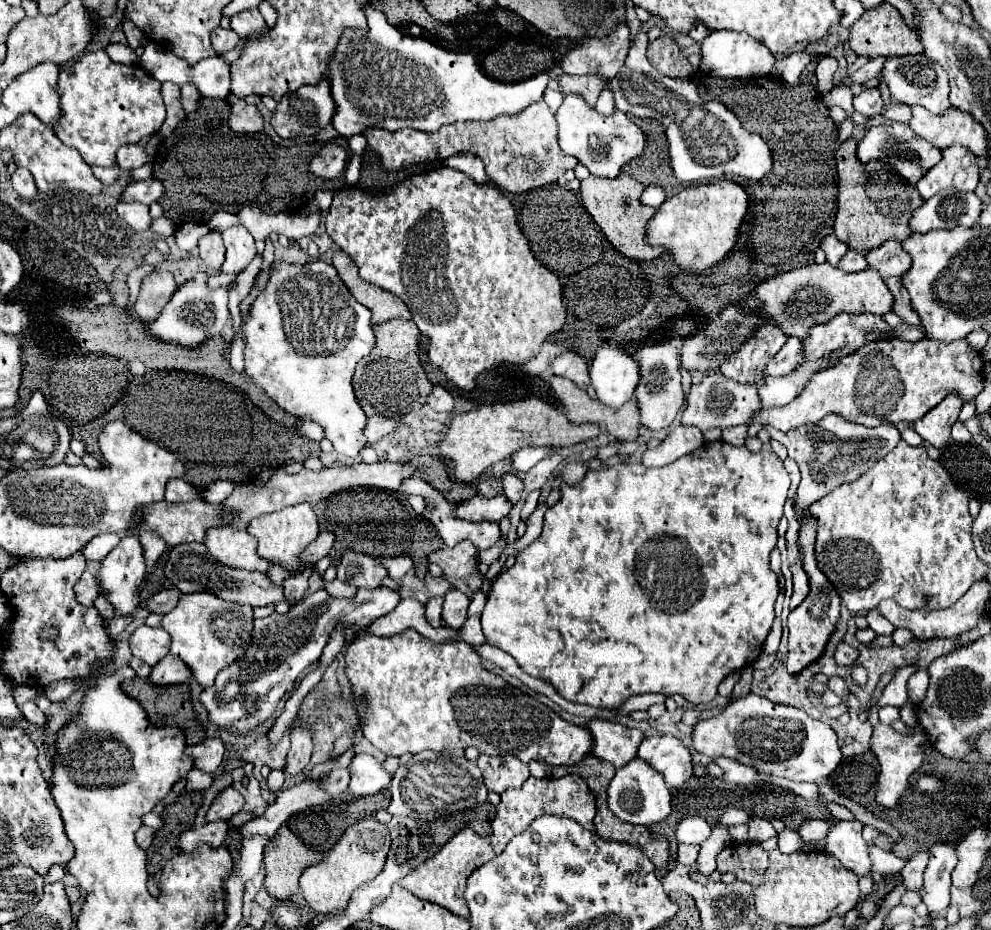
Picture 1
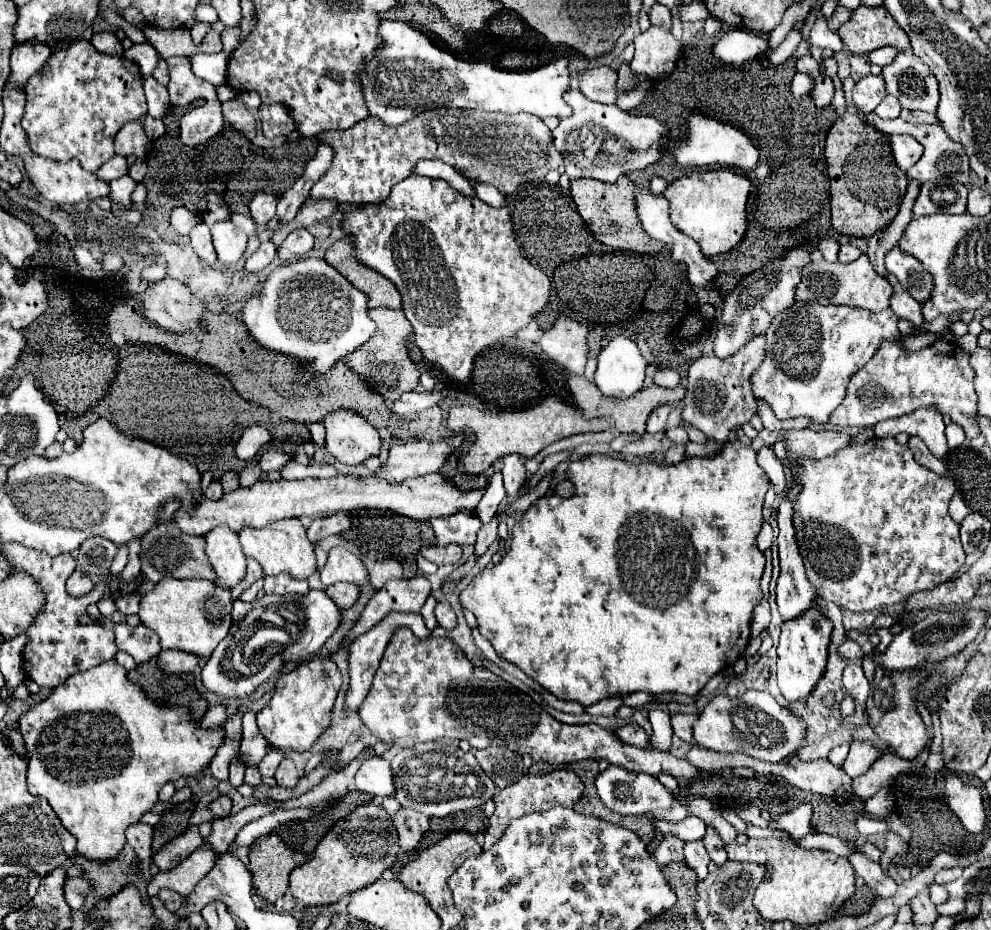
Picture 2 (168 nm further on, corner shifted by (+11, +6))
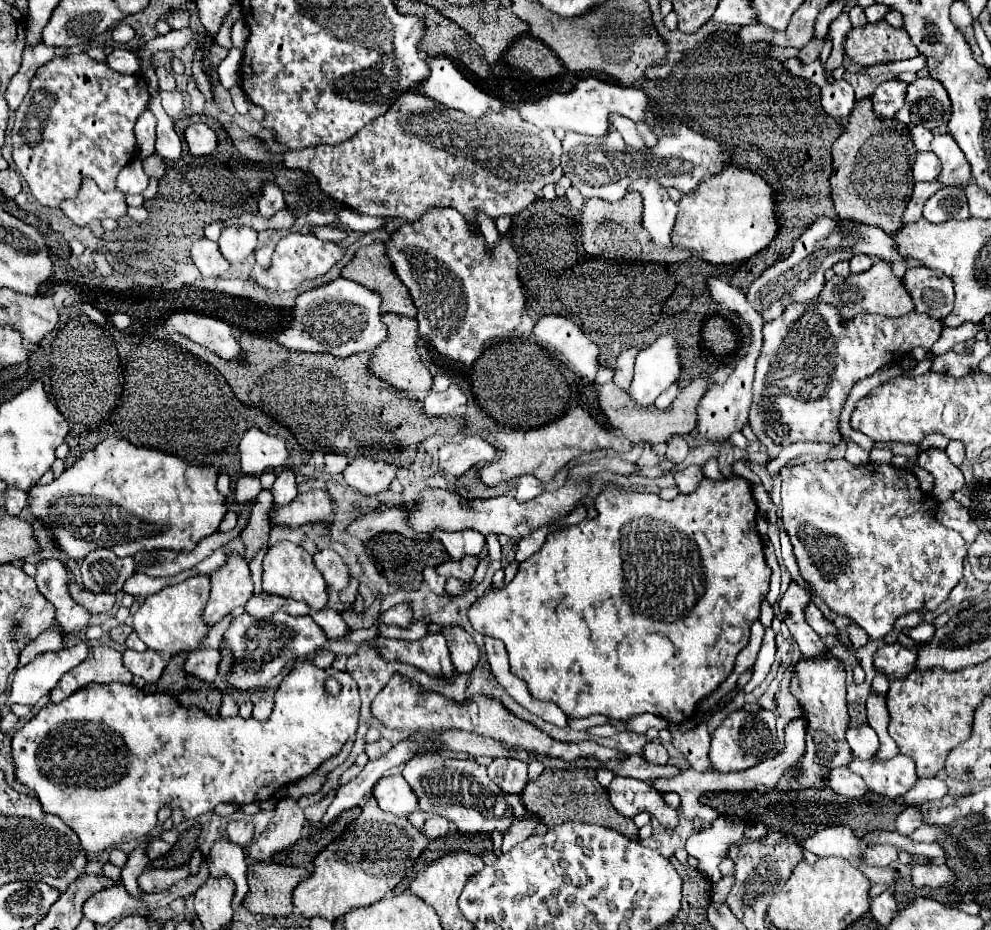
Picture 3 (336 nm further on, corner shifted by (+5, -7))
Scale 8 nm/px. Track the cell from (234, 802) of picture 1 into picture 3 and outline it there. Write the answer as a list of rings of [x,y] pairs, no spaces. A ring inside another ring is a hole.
[[[232,820],[226,826],[226,834],[230,838],[230,842],[238,844],[238,846],[246,846],[252,840],[254,834],[254,826],[250,822],[242,822],[242,820]]]

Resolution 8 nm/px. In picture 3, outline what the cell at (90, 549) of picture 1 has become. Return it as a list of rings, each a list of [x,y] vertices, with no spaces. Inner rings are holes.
[[[94,550],[90,552],[82,566],[82,584],[86,590],[98,594],[98,592],[110,592],[116,594],[122,590],[124,580],[134,574],[134,558],[118,558],[112,550]]]

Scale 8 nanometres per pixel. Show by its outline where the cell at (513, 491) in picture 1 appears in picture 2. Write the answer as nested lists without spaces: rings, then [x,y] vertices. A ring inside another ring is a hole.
[[[508,455],[508,457],[504,457],[502,459],[502,475],[504,475],[506,493],[514,497],[522,489],[524,481],[528,479],[522,457],[520,455]]]

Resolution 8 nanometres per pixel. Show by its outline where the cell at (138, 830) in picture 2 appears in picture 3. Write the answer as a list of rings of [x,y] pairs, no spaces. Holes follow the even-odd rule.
[[[152,838],[148,844],[146,844],[146,856],[150,858],[150,860],[154,860],[154,858],[158,858],[158,856],[164,856],[166,852],[170,850],[170,844],[166,844],[164,840],[160,840],[160,838]]]

